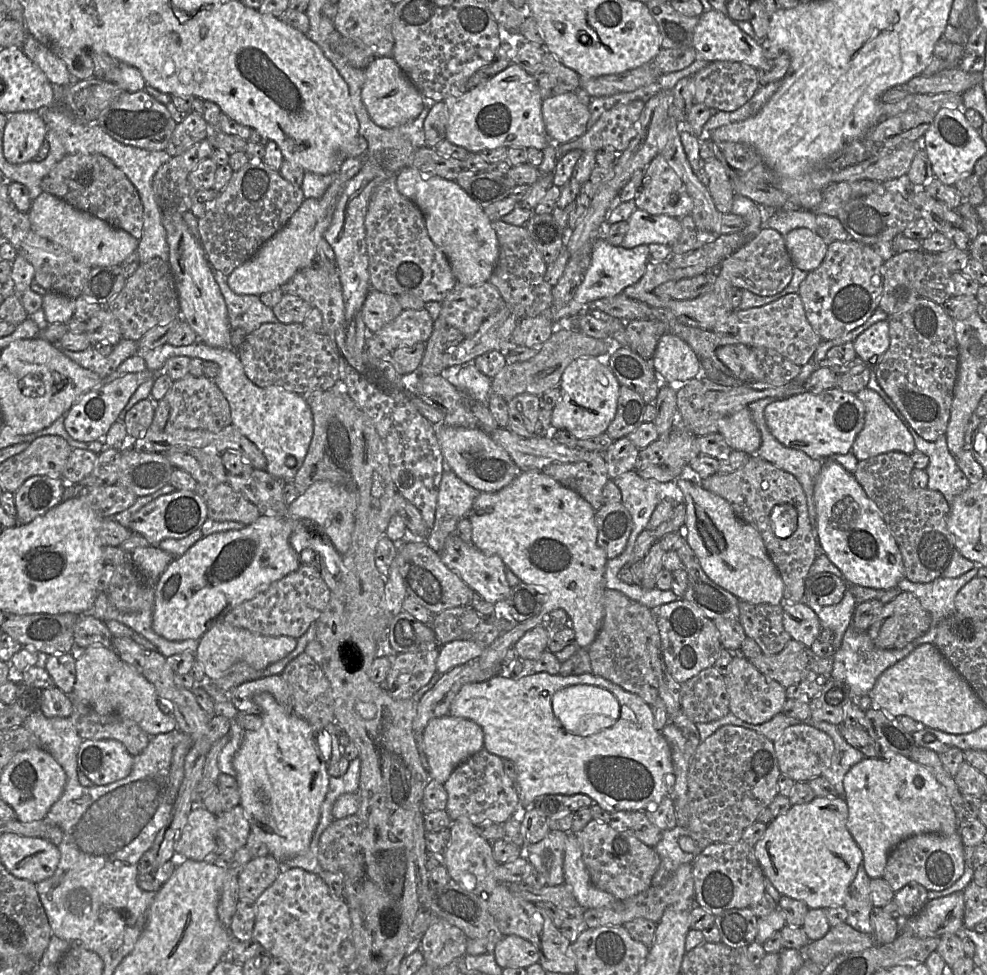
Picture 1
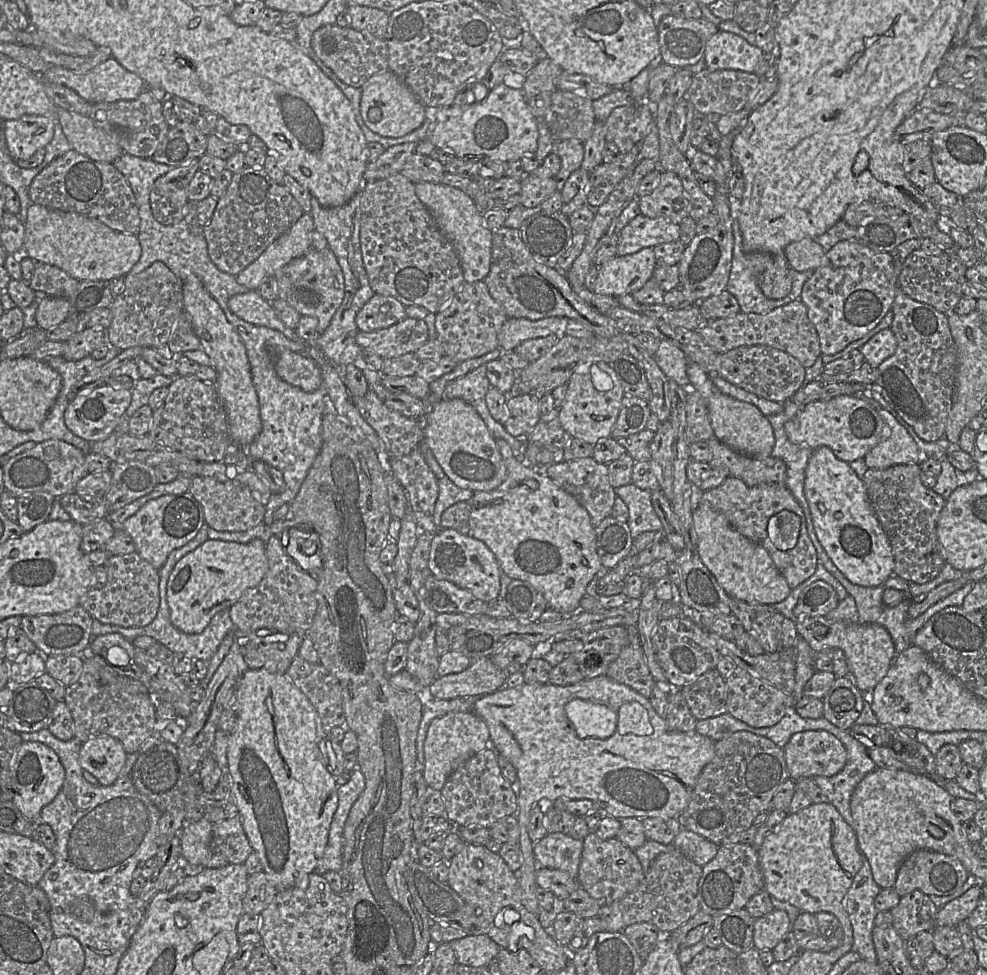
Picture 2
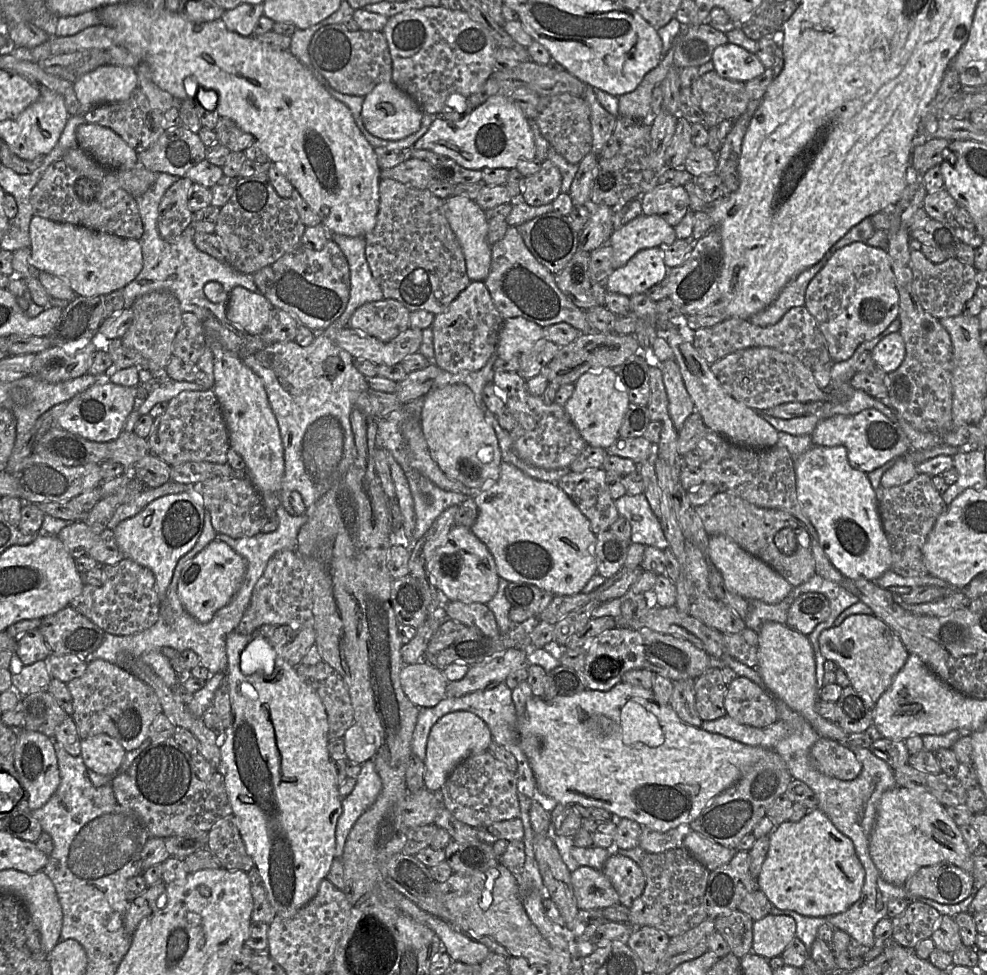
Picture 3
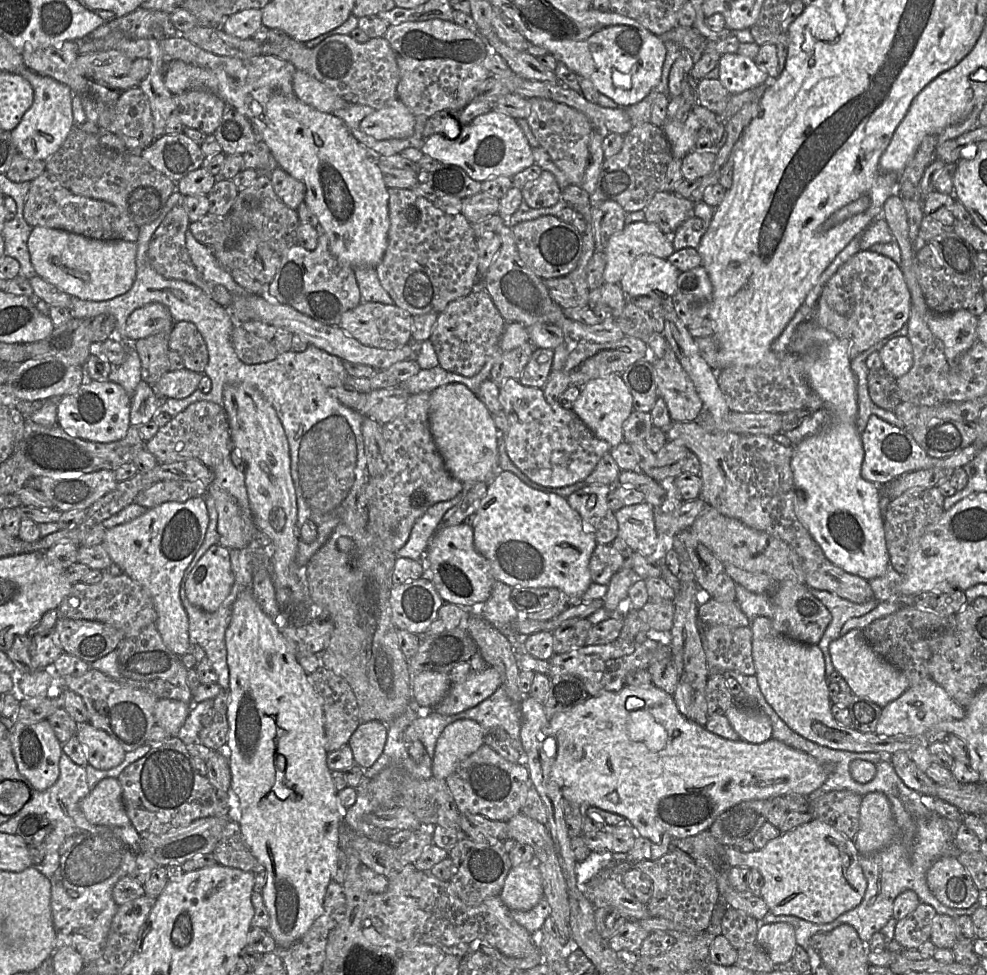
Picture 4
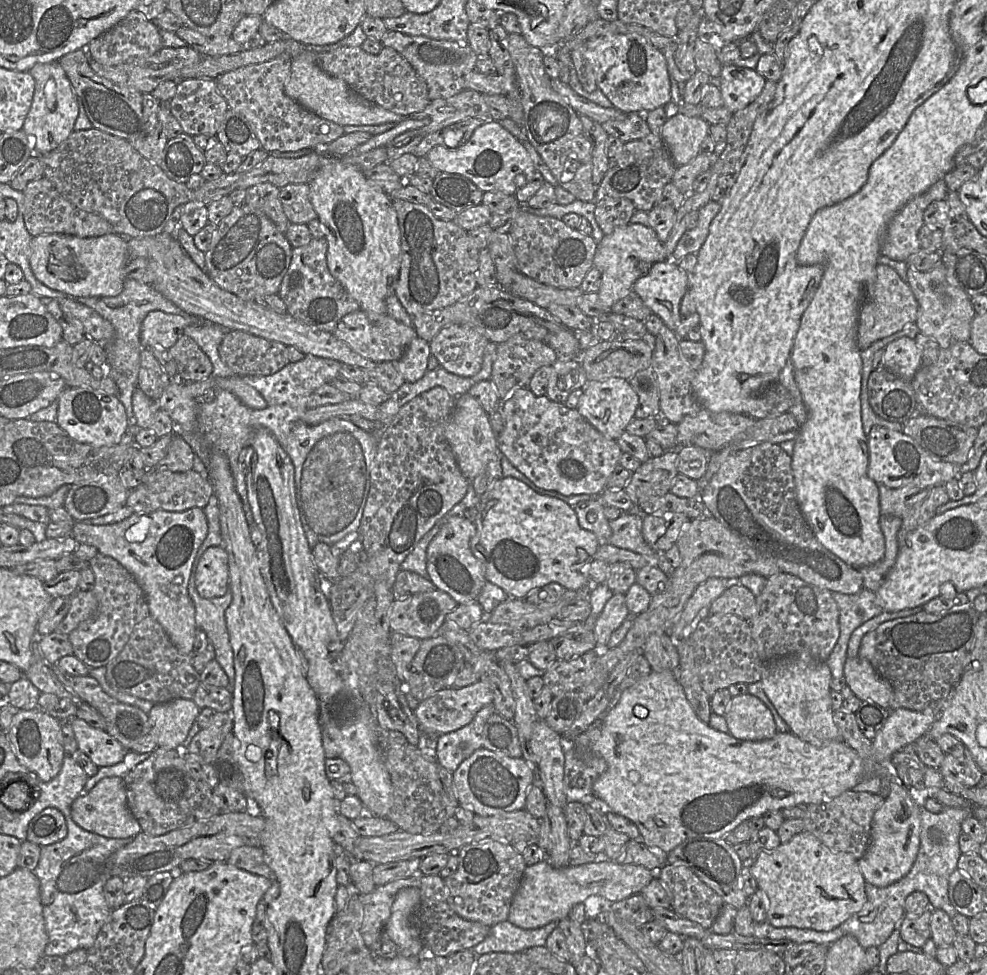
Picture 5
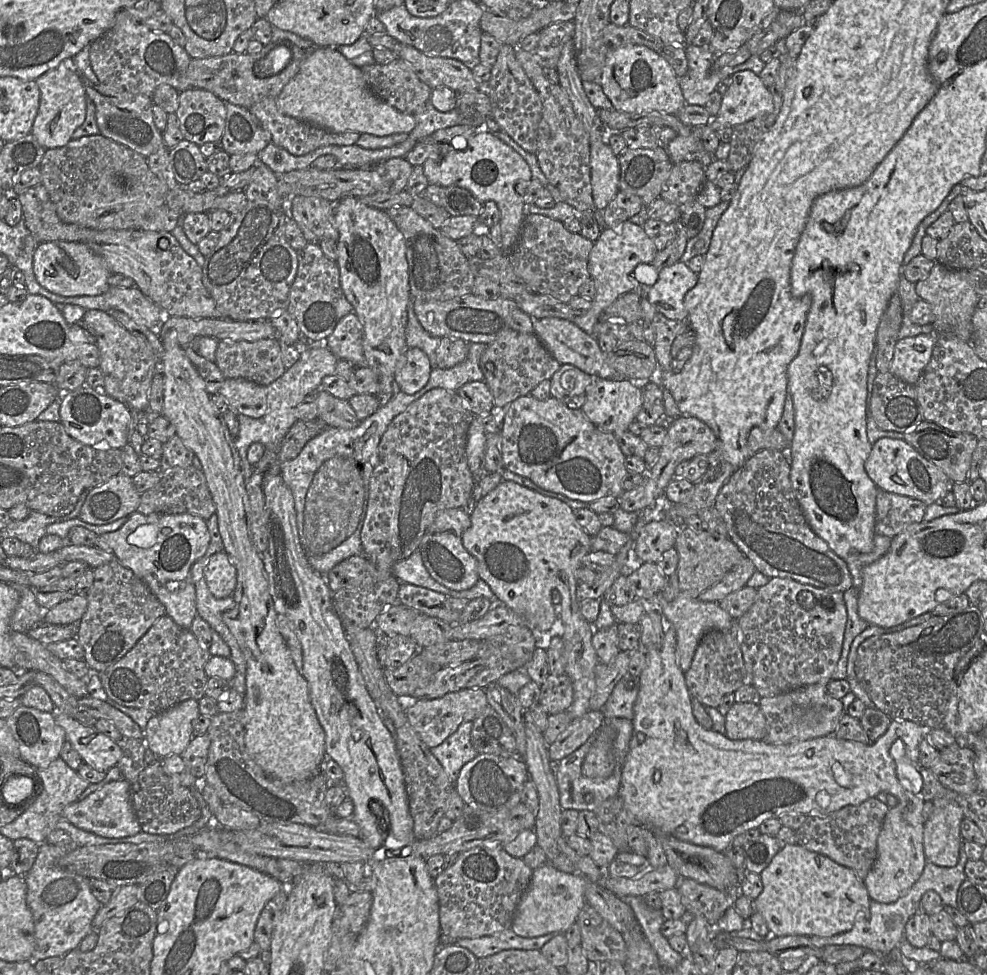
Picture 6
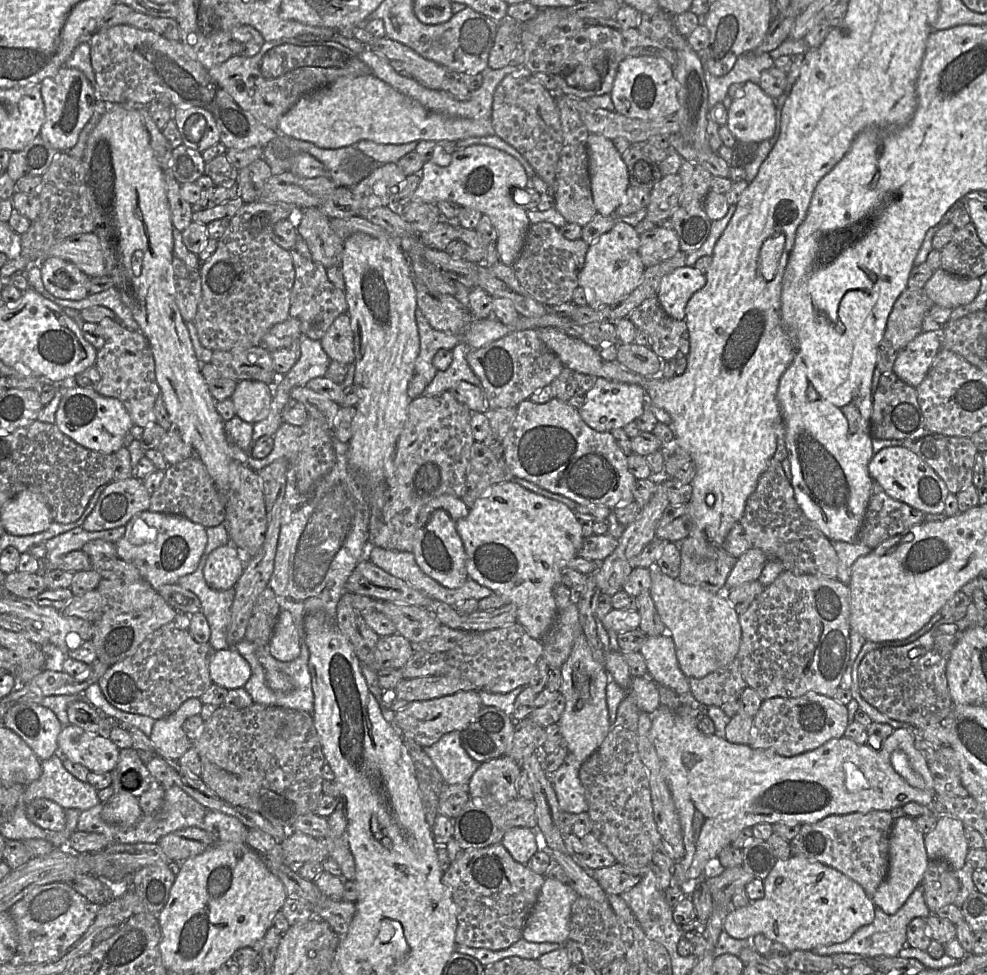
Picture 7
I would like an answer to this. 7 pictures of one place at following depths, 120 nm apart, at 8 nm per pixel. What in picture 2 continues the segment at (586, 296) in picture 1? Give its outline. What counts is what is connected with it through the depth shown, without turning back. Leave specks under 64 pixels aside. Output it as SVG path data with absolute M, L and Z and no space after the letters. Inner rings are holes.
M643 248L626 256L616 255L598 267L592 292L616 298L631 294L652 278L656 266L653 248ZM509 317L499 334L499 347L504 352L513 351L522 342L543 338L550 334L564 335L567 325L566 317L549 317L539 320Z

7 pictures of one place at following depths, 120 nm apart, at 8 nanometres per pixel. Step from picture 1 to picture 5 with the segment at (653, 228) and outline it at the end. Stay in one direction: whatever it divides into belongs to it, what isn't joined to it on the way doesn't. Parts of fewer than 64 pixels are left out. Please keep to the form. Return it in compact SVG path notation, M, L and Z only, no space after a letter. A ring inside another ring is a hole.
M629 223L628 225L615 228L609 235L604 235L601 242L597 244L593 259L593 266L596 267L601 274L601 286L598 295L602 304L602 311L611 312L611 306L632 290L635 281L645 275L652 264L667 259L669 259L669 256L665 250L664 243L660 242L655 231L649 226Z

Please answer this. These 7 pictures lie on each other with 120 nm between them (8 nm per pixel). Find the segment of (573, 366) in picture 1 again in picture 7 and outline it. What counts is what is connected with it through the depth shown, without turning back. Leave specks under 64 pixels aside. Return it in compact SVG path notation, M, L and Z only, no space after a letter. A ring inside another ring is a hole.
M598 377L592 388L585 394L585 404L578 411L583 421L595 431L610 432L614 428L624 428L643 414L645 393L644 389L637 384Z

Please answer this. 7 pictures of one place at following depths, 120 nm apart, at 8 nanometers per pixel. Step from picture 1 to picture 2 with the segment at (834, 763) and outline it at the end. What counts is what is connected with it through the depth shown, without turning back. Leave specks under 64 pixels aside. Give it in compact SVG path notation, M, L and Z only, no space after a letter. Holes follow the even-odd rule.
M794 706L790 707L790 712L794 713L794 715L797 716L795 717L797 726L795 726L795 731L793 731L792 733L795 734L797 732L804 732L809 730L824 730L833 734L845 746L847 752L847 761L844 768L834 776L831 777L817 776L813 777L812 779L821 788L823 793L828 797L829 803L831 803L837 809L842 818L846 821L848 825L850 825L854 829L856 833L856 824L854 822L850 806L851 796L858 783L867 774L874 771L877 768L877 766L869 757L867 753L867 748L863 746L859 741L857 741L852 736L850 731L839 729L838 727L836 727L823 717L819 719L803 718L796 712Z

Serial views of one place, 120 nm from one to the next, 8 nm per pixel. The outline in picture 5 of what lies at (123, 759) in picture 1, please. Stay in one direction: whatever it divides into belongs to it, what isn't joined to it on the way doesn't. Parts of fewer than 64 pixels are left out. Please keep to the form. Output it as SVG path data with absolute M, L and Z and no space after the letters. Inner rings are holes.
M73 718L71 725L78 749L96 766L109 767L123 761L128 751L106 731L91 727L78 718Z

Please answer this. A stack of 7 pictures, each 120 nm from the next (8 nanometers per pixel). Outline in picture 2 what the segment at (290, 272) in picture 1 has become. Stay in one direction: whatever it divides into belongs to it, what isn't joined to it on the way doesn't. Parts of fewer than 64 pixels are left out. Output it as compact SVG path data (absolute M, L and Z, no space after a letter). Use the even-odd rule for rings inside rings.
M403 143L387 148L375 161L369 161L364 182L383 179L400 173L406 161L415 153L417 143ZM304 213L284 234L235 277L239 284L249 290L258 290L262 282L273 276L292 259L311 249L314 221L311 213Z

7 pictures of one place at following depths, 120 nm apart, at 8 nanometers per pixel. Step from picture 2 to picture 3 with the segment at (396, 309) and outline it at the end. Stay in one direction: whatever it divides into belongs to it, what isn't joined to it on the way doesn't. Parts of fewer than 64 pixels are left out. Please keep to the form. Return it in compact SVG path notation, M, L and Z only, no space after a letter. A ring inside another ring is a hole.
M394 299L365 303L352 314L348 327L389 342L410 327L410 311Z

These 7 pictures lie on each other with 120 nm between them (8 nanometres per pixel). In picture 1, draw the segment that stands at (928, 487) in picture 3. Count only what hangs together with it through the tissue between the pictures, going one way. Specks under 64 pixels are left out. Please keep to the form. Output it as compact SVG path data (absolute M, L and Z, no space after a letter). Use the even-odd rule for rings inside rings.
M893 451L858 461L853 476L874 502L893 535L901 552L905 578L929 583L942 576L956 549L947 526L950 505L936 490L914 488L911 484L913 469L909 455Z

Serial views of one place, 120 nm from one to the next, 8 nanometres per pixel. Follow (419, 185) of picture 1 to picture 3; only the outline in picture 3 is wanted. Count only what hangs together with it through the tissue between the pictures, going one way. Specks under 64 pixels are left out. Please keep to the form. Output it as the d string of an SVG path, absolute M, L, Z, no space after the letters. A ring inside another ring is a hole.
M460 195L445 199L444 211L461 245L468 277L471 281L484 281L491 267L485 211L474 200Z

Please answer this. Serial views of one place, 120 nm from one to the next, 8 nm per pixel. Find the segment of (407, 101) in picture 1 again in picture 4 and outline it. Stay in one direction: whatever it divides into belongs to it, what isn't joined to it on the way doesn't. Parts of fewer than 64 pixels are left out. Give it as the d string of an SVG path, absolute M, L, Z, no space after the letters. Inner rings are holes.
M398 98L373 110L360 123L360 130L376 140L405 139L414 133L415 116Z

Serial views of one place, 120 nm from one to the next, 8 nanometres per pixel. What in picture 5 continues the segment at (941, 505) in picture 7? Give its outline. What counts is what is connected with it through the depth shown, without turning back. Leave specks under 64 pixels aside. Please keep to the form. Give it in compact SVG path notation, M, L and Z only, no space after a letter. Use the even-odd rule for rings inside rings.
M873 426L867 444L869 451L867 476L876 484L883 484L888 488L944 486L948 481L958 478L961 473L961 466L933 459L913 438L903 432Z

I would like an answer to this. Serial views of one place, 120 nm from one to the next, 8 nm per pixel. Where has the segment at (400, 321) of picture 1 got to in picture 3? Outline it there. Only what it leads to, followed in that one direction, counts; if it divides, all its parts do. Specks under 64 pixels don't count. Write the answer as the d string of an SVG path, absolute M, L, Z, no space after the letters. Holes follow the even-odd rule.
M346 327L335 336L339 347L354 359L365 359L377 366L401 363L407 356L419 351L423 338L421 329L409 327L389 342L383 342Z

